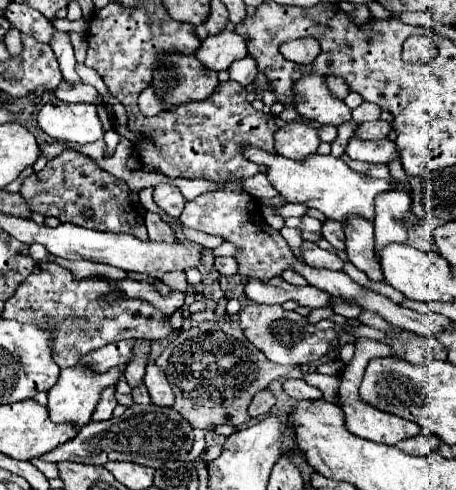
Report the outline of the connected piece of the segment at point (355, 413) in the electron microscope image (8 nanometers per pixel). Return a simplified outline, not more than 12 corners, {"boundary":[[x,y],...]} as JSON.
{"boundary":[[356,340],[344,366],[336,404],[346,428],[366,440],[396,444],[420,426],[386,414],[360,398],[372,358],[394,356],[390,346]]}

